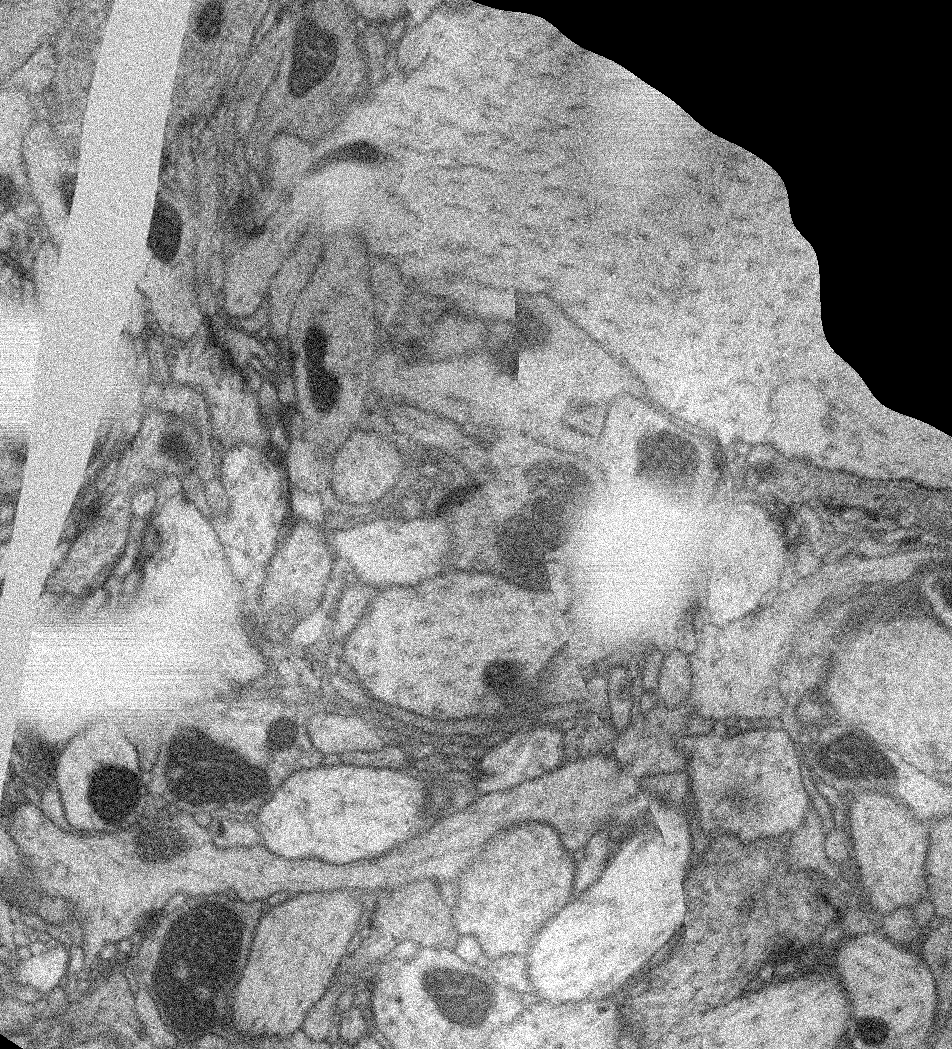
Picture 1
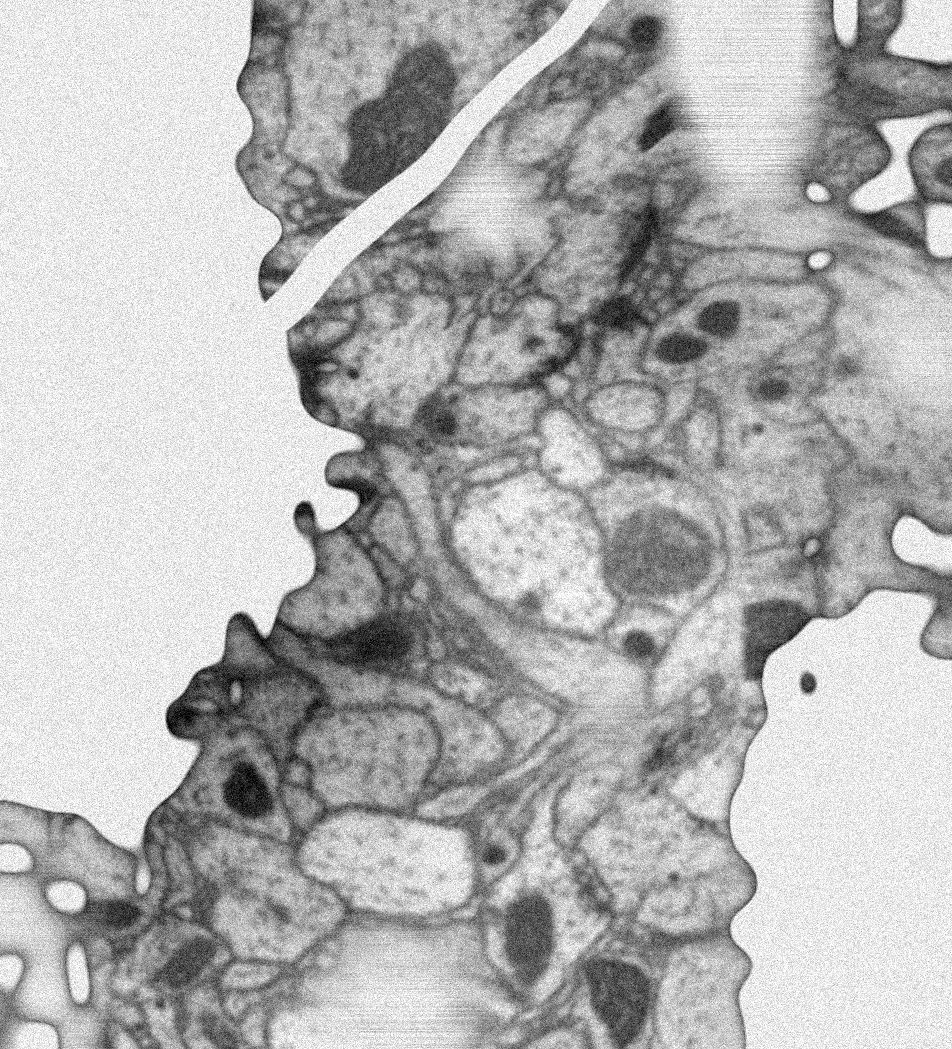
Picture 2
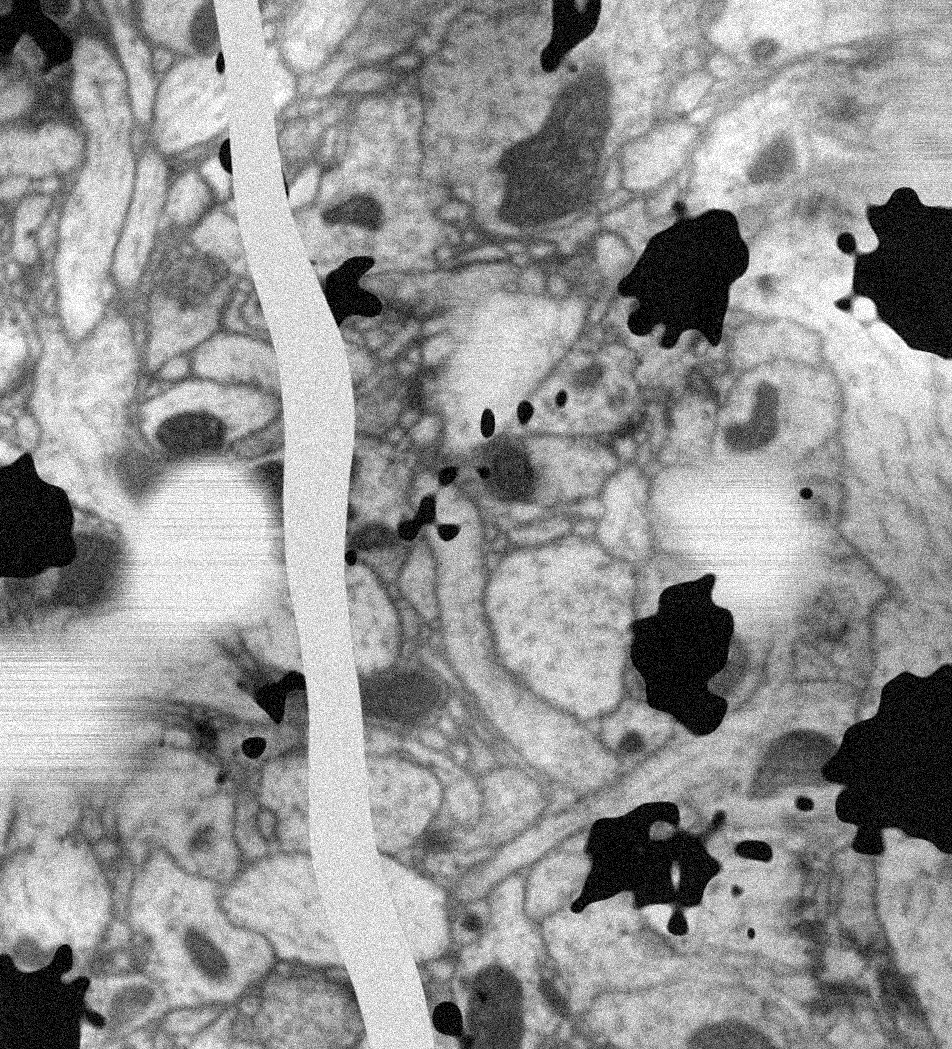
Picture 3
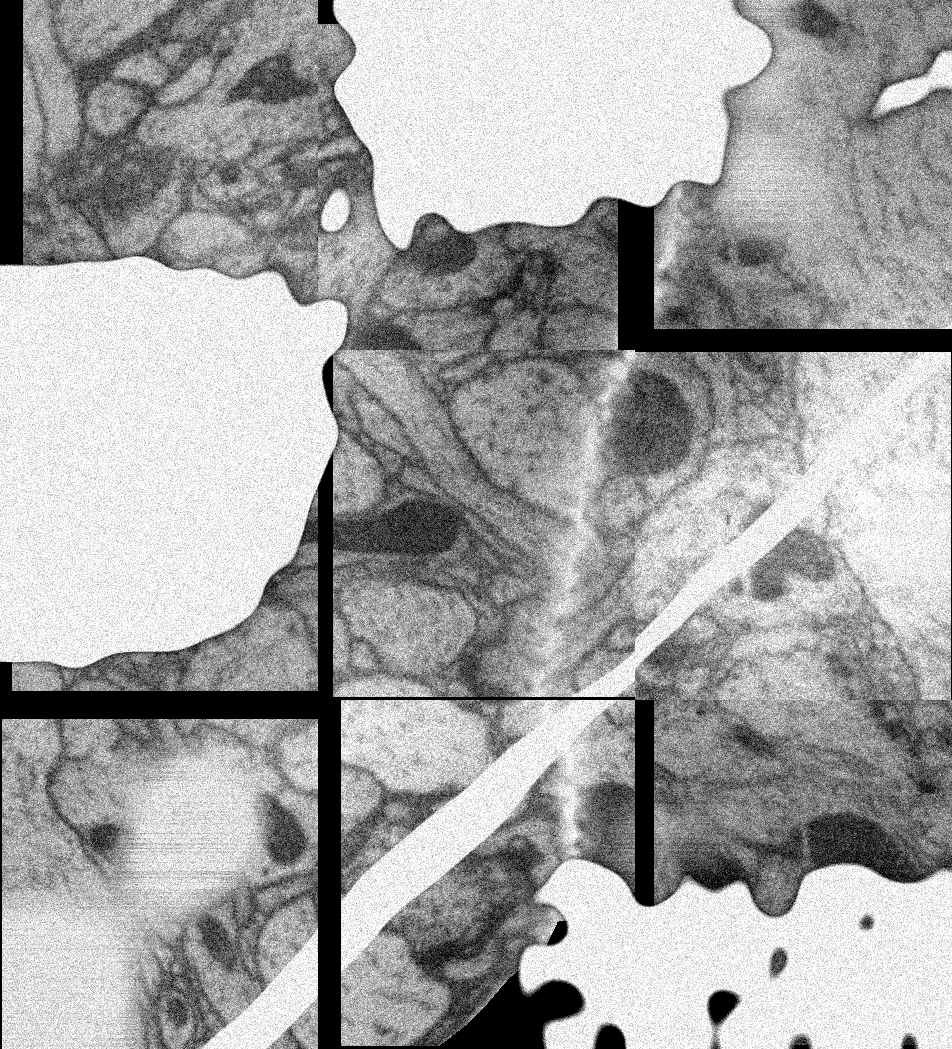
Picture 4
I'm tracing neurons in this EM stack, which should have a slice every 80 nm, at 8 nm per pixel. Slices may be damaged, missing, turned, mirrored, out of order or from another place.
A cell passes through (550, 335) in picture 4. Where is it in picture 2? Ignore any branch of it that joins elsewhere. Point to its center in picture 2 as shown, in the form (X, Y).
(630, 407)

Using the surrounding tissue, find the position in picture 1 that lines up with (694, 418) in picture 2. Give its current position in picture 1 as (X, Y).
(412, 429)

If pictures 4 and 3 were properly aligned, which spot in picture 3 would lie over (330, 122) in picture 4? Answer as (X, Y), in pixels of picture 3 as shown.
(473, 232)

